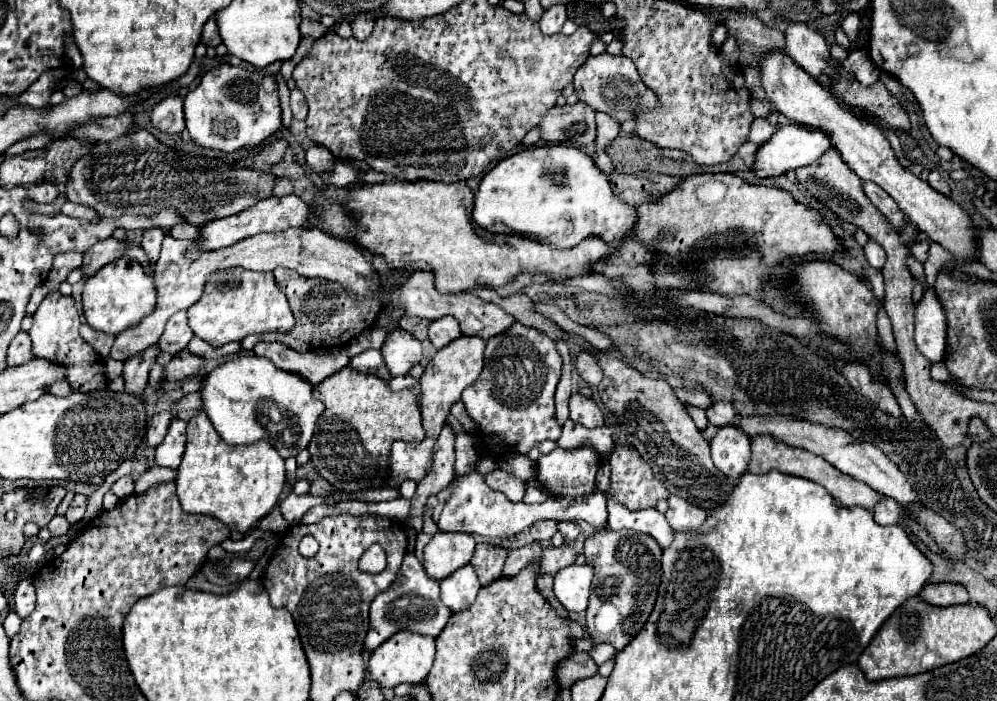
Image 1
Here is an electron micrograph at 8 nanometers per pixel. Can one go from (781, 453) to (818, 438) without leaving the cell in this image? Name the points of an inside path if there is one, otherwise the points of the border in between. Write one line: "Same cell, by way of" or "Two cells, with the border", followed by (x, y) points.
Two cells, with the border (750, 437), (755, 434), (770, 434), (775, 440), (786, 442), (797, 448), (807, 450), (807, 452), (822, 456), (840, 472)

